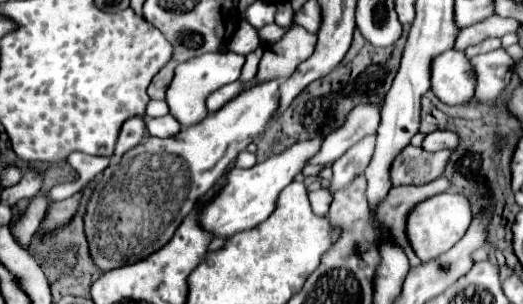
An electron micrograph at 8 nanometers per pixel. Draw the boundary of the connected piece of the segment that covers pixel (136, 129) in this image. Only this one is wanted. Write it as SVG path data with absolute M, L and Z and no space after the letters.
M134 115L134 117L126 119L122 129L120 129L120 135L118 135L118 141L116 141L116 149L114 149L114 155L110 157L110 161L118 163L122 153L126 153L134 145L138 145L144 137L146 137L146 119L142 115Z

